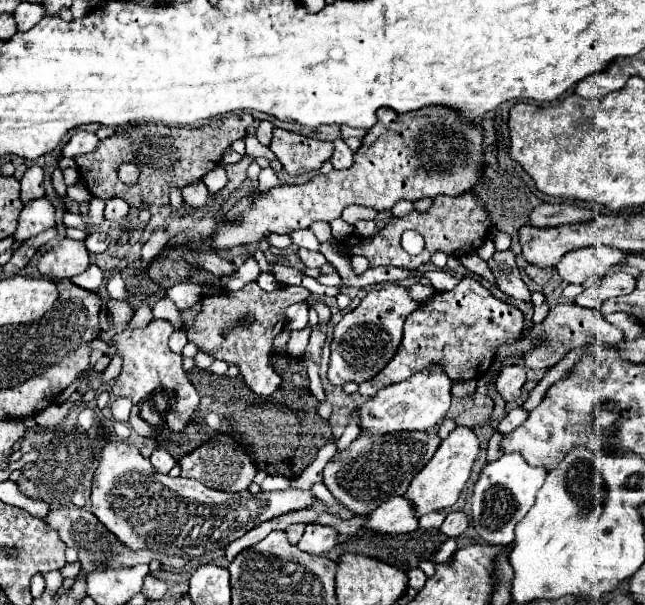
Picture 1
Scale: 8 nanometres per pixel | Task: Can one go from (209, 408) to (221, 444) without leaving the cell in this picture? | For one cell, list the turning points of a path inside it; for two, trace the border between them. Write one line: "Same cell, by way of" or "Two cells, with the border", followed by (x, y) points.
Two cells, with the border (194, 450), (197, 449), (197, 446), (207, 443), (218, 433), (233, 434), (233, 436), (236, 436), (245, 444), (248, 450)

